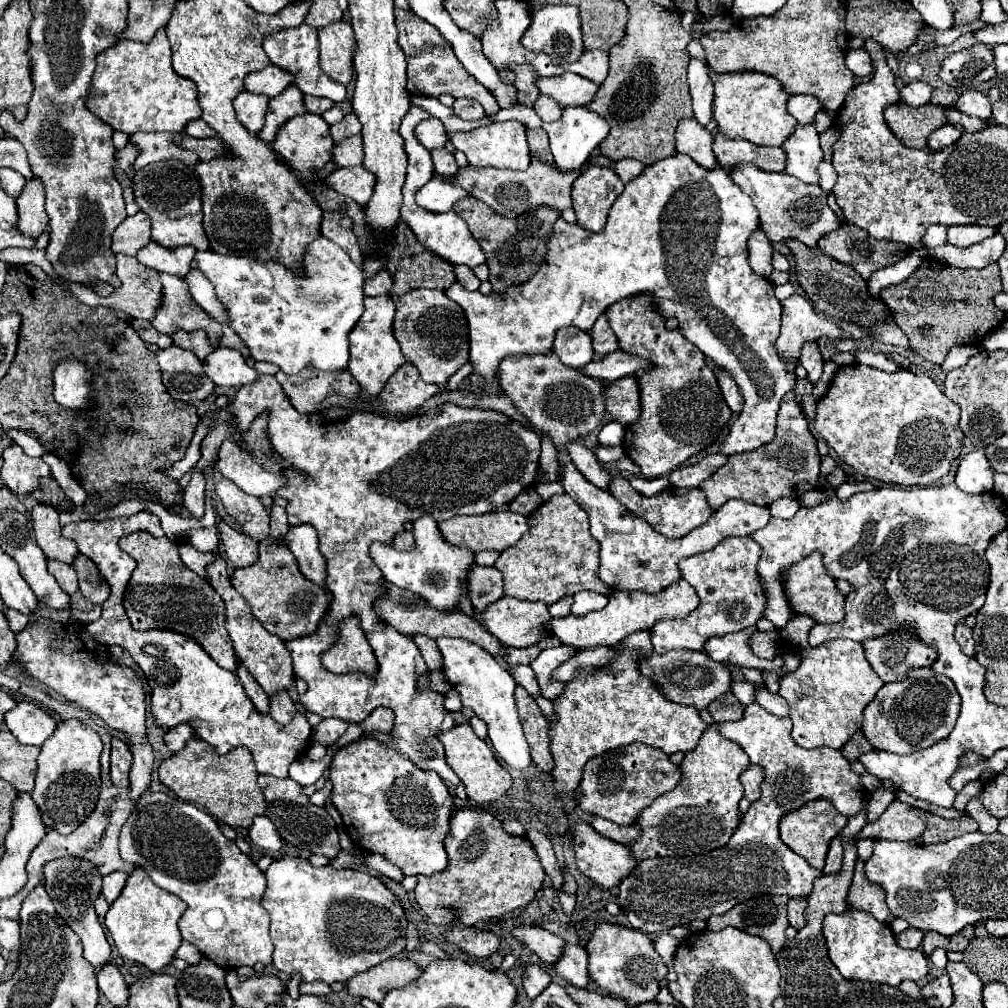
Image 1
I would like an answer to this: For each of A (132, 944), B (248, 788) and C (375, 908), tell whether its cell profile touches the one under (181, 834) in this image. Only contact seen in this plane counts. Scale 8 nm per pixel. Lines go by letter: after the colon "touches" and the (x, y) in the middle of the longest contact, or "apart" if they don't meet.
A: touches (171, 893)
B: touches (194, 805)
C: touches (268, 916)

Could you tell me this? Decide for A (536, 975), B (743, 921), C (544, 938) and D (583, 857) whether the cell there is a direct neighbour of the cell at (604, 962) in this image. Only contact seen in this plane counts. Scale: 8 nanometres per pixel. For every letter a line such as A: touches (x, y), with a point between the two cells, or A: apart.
A: apart
B: apart
C: apart
D: apart

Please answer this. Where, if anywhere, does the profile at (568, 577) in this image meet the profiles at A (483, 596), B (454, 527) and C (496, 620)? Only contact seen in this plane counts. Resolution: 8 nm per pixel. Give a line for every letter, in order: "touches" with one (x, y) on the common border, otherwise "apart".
A: touches (503, 578)
B: touches (520, 537)
C: touches (526, 599)

